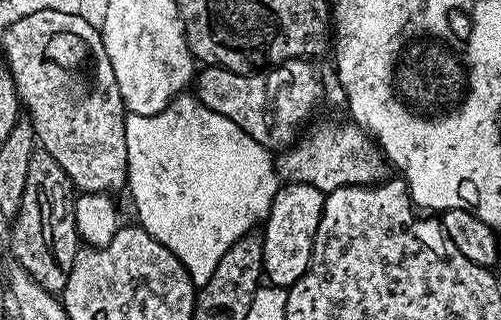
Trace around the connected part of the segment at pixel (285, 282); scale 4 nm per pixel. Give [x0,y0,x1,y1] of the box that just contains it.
[262,182,325,289]

